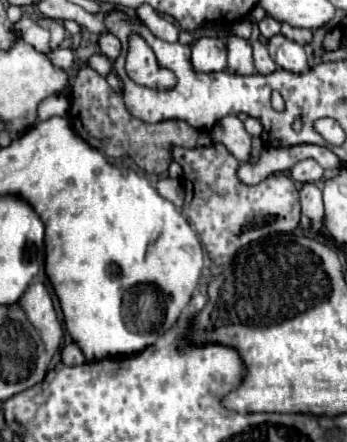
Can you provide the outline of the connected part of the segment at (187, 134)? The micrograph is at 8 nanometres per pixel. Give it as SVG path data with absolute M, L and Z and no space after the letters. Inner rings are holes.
M82 67L72 83L72 103L70 103L70 123L74 131L94 149L102 151L108 157L128 155L136 161L140 169L146 173L160 175L168 169L172 161L172 147L210 147L214 145L212 135L208 131L192 129L186 121L160 121L160 123L144 123L134 119L122 99L122 93L114 91L102 75L98 75L90 67ZM148 127L148 137L146 137Z

